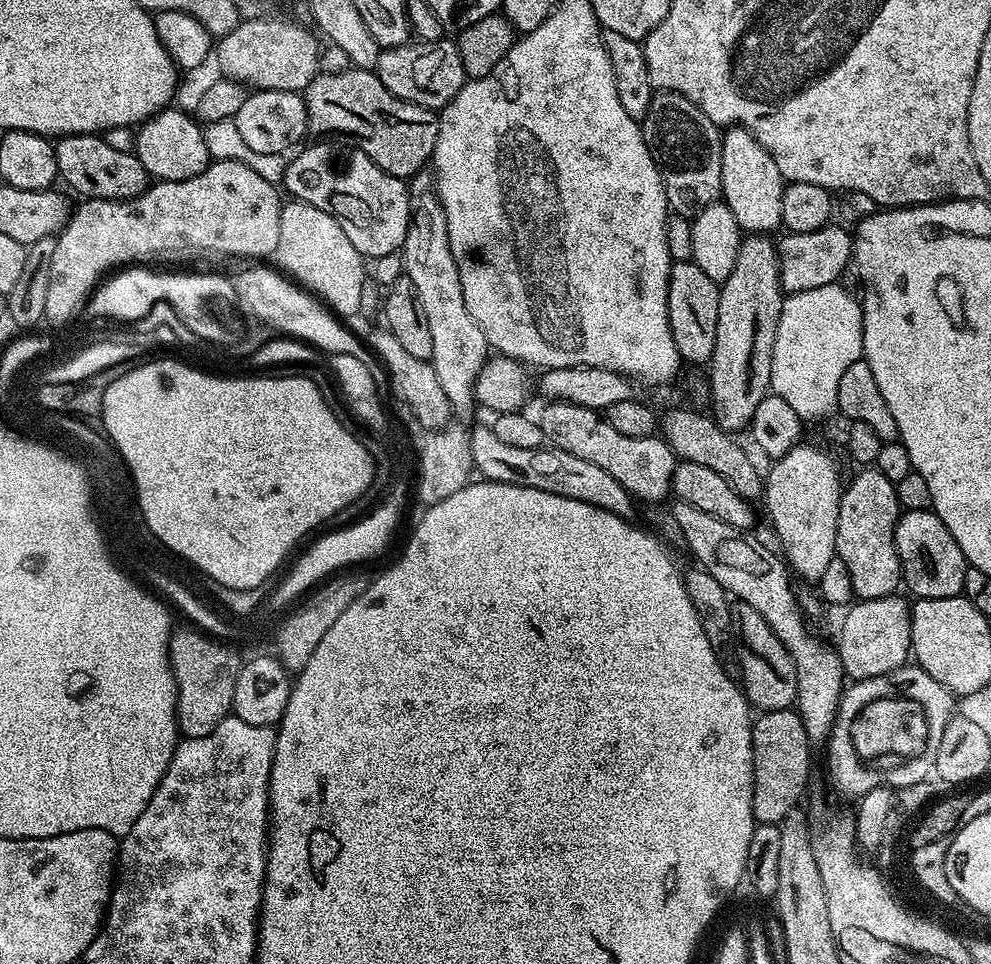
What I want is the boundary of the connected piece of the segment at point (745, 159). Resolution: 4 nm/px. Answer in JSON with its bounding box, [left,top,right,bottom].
[722,126,786,234]

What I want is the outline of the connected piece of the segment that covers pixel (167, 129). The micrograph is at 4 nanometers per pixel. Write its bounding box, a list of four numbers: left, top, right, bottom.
[134,106,210,182]

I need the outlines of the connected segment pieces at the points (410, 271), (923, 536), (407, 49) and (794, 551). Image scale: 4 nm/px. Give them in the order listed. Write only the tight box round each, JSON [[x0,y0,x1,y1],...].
[[402,170,490,413],[896,510,970,600],[374,39,466,110],[762,442,842,582]]

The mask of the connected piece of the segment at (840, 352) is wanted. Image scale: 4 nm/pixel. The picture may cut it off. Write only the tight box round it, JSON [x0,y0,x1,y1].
[770,283,864,422]

